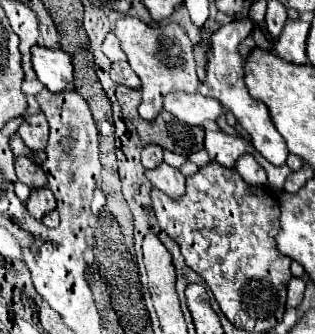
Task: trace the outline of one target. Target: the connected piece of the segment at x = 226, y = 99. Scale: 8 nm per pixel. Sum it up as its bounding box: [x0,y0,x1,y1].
[200,18,288,166]

